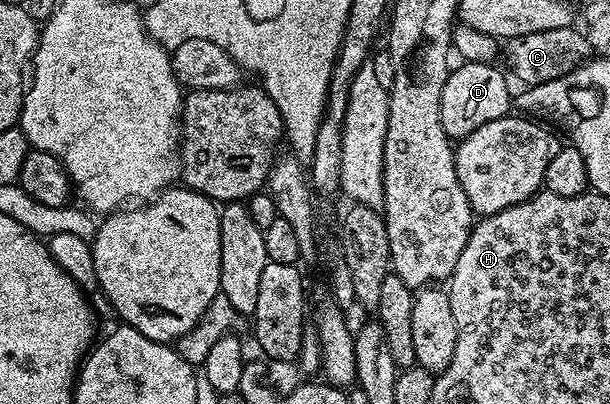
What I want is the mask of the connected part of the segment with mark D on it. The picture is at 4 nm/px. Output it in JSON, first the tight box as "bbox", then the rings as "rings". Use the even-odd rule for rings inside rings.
{"bbox":[441,63,513,141],"rings":[[[491,63],[458,64],[460,67],[448,74],[445,89],[441,93],[441,125],[452,141],[458,141],[473,133],[481,125],[494,119],[502,119],[513,107],[513,91],[507,88],[507,79]]]}

